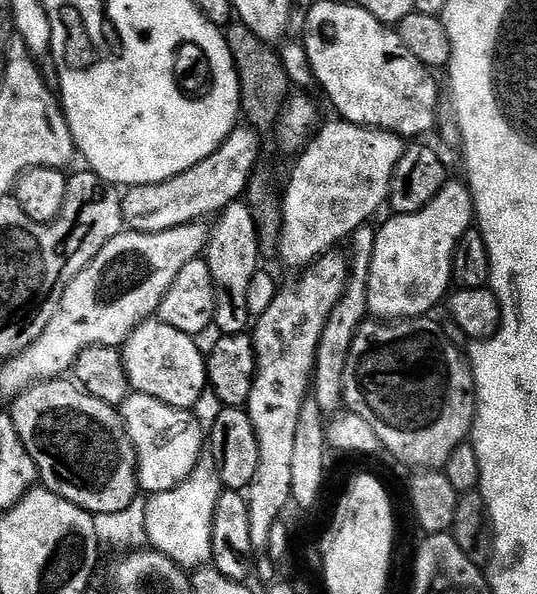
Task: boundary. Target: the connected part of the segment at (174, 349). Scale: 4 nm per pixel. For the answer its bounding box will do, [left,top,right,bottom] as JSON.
[124,322,208,410]

